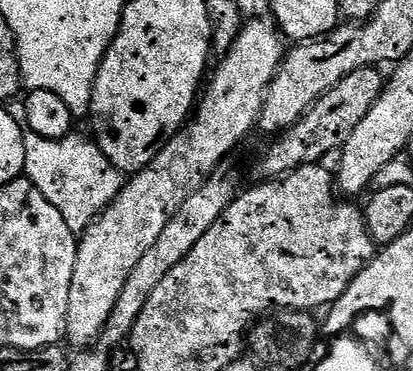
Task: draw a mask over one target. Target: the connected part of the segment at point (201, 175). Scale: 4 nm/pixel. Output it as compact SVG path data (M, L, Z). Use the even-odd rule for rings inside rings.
M248 19L244 23L231 49L222 53L220 60L223 61L216 68L214 65L190 123L177 133L175 139L164 144L149 166L134 173L124 183L117 198L78 237L73 286L69 286L65 337L72 349L90 349L94 345L91 343L102 337L117 306L117 298L121 298L129 274L133 274L133 266L137 266L149 246L157 242L161 230L169 226L181 202L197 194L217 166L230 157L227 155L251 131L256 131L263 100L277 70L283 65L285 55L284 35L270 19L267 20Z

